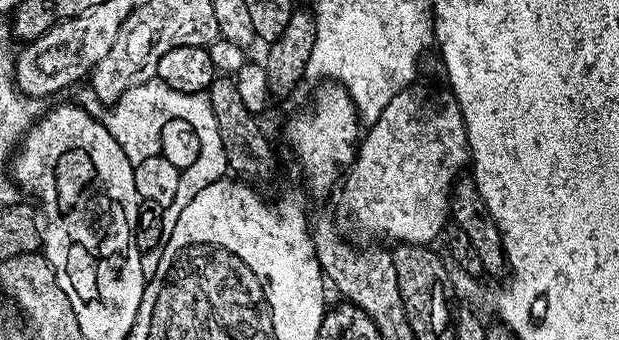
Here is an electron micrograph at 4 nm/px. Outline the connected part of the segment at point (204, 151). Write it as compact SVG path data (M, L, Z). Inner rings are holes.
M170 86L164 88L164 92L168 92L168 96L156 96L156 104L164 104L164 112L168 112L168 116L190 122L190 126L194 126L198 134L200 143L198 158L194 158L194 163L189 168L181 171L178 194L174 194L174 202L170 202L164 208L164 226L165 229L171 230L178 214L182 214L186 202L192 201L201 190L206 190L206 186L225 179L230 169L226 162L226 150L222 150L222 138L218 138L218 122L214 122L214 110L210 104L204 104L204 100L200 100L200 92L185 92L183 96L180 96L183 91L170 90ZM180 100L184 100L184 104L180 104Z

